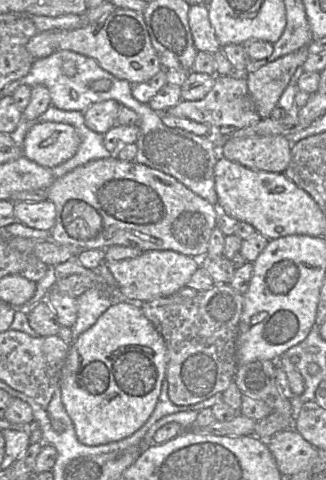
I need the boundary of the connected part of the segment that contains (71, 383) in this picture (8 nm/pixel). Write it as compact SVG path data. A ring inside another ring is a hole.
M135 302L113 303L97 322L69 347L61 372L62 403L72 420L78 440L88 446L123 440L138 431L154 412L167 371L164 339Z

